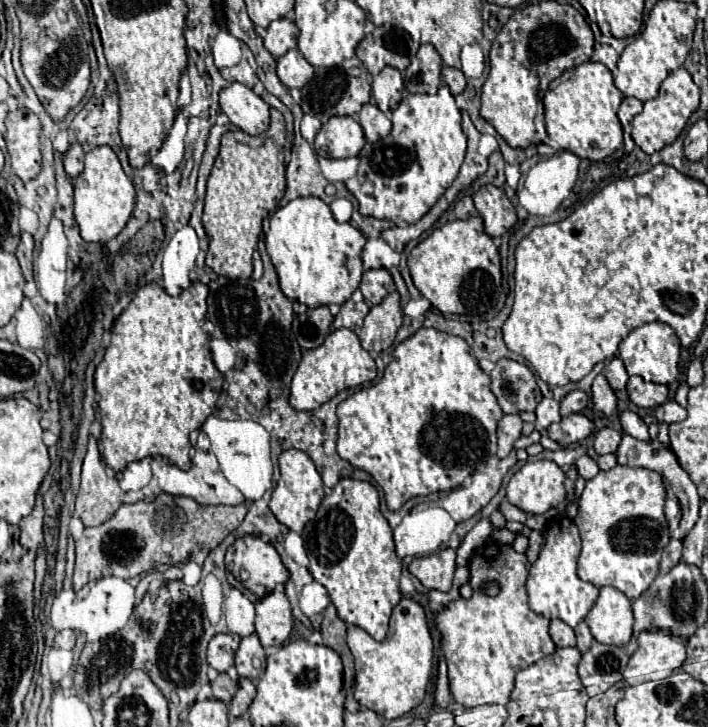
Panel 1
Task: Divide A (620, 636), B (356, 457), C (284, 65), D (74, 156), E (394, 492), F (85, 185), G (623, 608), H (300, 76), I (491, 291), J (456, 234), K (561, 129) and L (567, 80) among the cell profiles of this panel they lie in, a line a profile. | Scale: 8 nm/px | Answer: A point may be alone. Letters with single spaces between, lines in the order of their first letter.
A G
B E
C H
D
F
I J
K L

